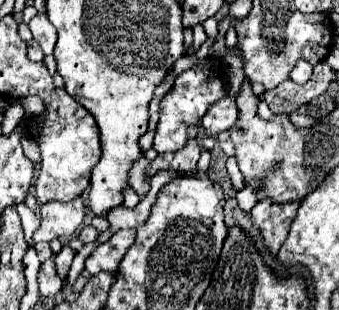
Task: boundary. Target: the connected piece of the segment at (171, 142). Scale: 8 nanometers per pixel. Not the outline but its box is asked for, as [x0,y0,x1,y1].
[153,59,227,153]

